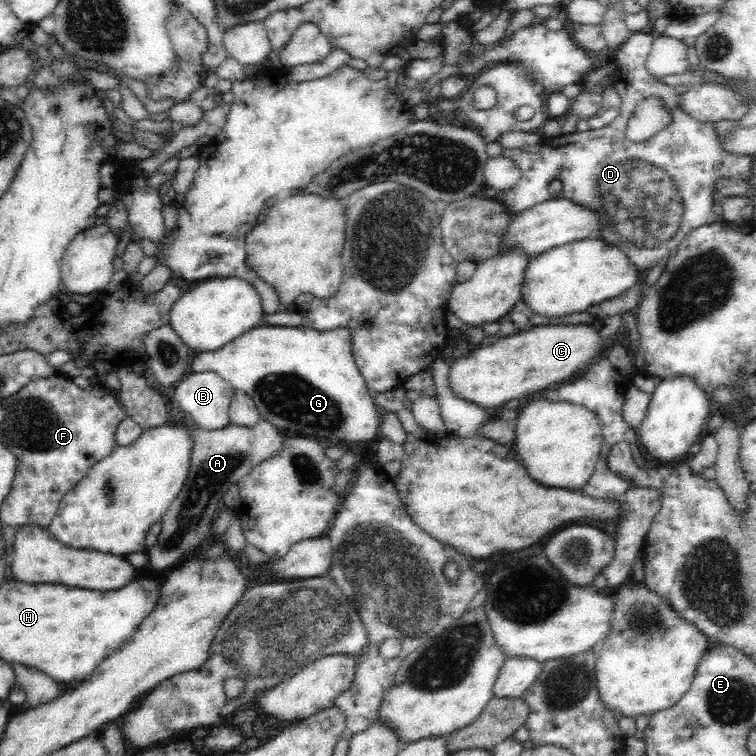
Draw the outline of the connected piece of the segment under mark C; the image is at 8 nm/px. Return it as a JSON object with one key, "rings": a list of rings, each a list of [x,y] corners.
{"rings":[[[586,324],[533,326],[505,336],[488,346],[478,346],[466,357],[455,358],[449,366],[448,385],[454,395],[486,408],[498,408],[513,398],[524,398],[546,386],[577,375],[606,348],[600,332]]]}

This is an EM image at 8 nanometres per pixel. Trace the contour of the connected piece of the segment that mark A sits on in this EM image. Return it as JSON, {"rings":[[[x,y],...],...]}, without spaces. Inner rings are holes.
{"rings":[[[260,420],[250,428],[232,423],[216,430],[206,430],[198,425],[189,425],[189,422],[187,424],[185,421],[182,425],[188,427],[192,439],[188,478],[162,518],[162,532],[158,540],[145,552],[150,567],[158,571],[179,565],[192,548],[201,548],[203,543],[212,540],[211,526],[223,509],[220,506],[224,506],[223,497],[228,486],[237,484],[252,467],[274,456],[283,447],[285,437],[283,430],[267,420]]]}

